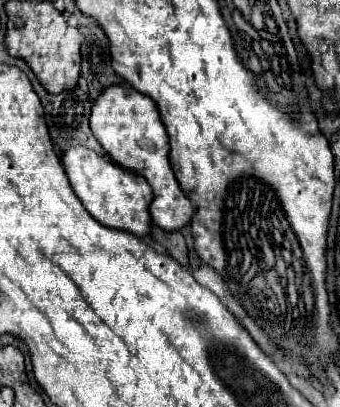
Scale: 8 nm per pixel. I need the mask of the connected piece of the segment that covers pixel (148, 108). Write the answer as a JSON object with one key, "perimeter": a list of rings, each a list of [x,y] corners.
{"perimeter":[[[112,85],[104,89],[102,95],[96,99],[90,113],[90,129],[112,161],[146,177],[154,193],[154,199],[150,203],[150,217],[154,225],[164,231],[178,231],[190,223],[194,215],[194,205],[182,191],[170,167],[168,135],[152,99],[144,97],[130,85]]]}

